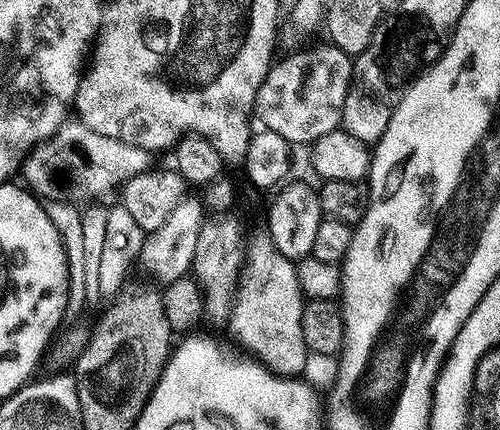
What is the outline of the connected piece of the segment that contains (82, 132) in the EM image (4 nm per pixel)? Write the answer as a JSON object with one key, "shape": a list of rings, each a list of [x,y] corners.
{"shape":[[[66,122],[55,130],[55,134],[29,149],[23,160],[24,183],[42,201],[88,206],[100,201],[100,196],[107,195],[112,188],[120,189],[131,178],[150,171],[149,160],[150,153],[142,148],[107,138],[103,134],[95,134],[95,130],[86,124]]]}

